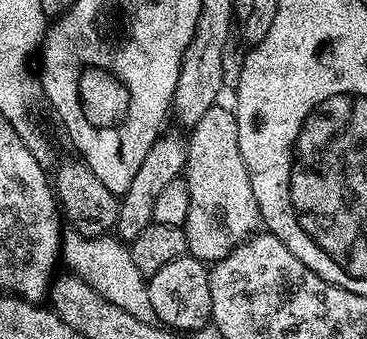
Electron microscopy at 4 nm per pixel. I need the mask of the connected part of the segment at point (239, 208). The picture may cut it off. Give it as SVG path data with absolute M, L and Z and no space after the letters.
M216 105L206 111L201 121L197 121L197 125L189 129L188 135L191 136L186 136L185 139L187 144L185 178L189 189L189 217L183 222L182 229L187 242L187 254L192 259L200 259L205 265L218 263L248 238L261 223L257 197L253 197L251 175L245 169L245 161L241 157L241 145L237 141L235 112L230 106L223 106Z

